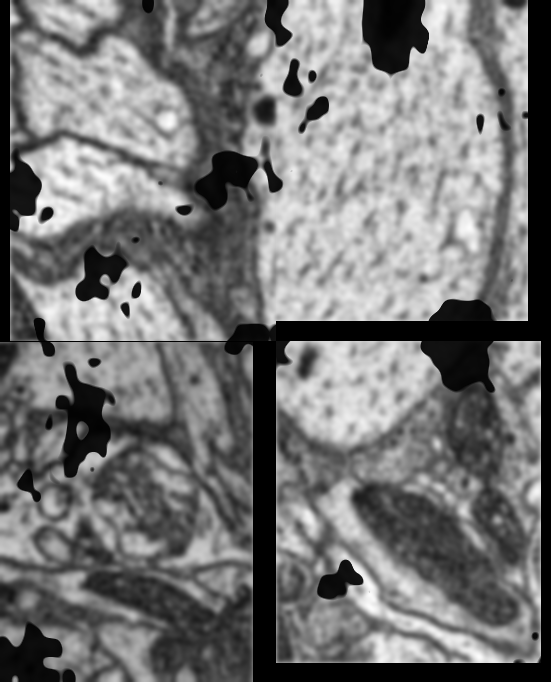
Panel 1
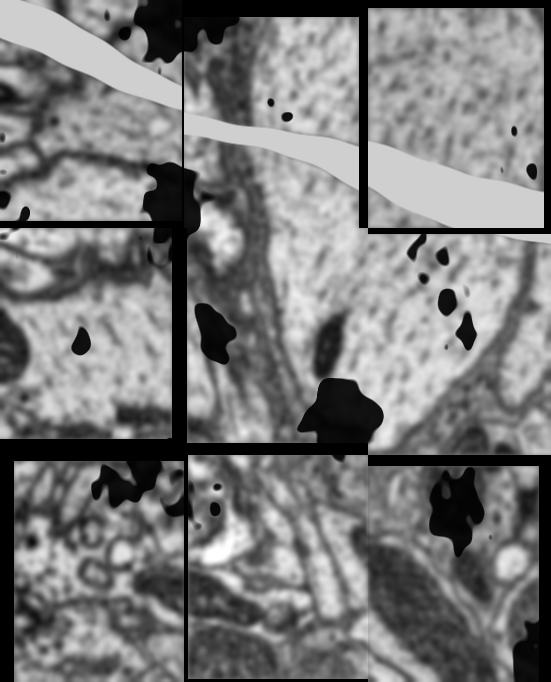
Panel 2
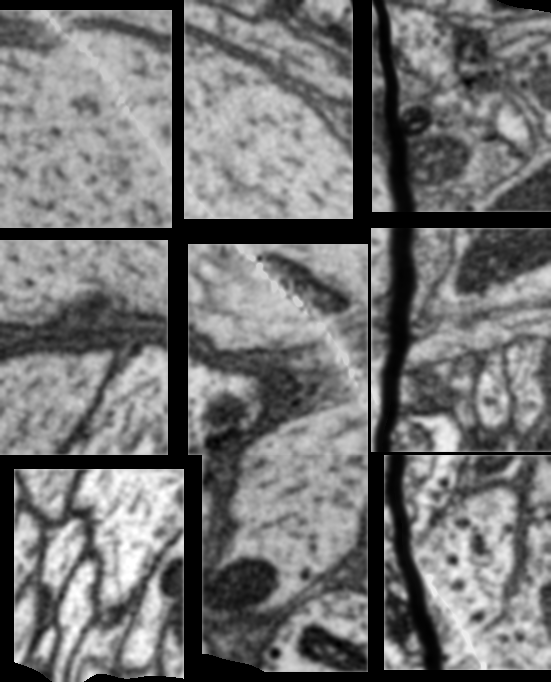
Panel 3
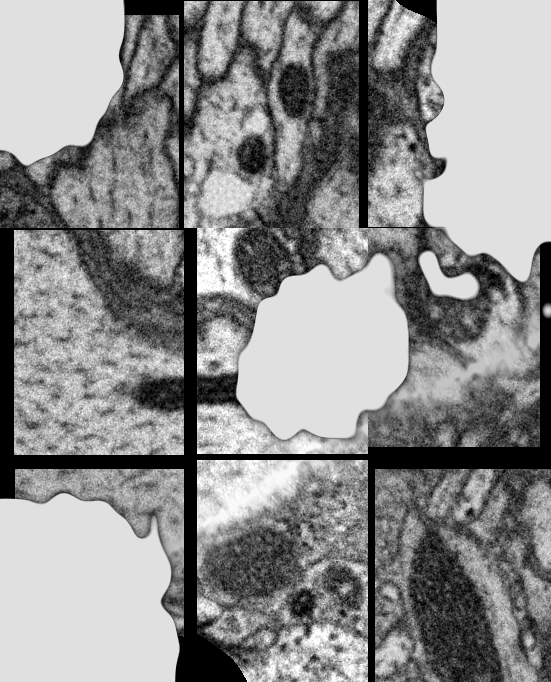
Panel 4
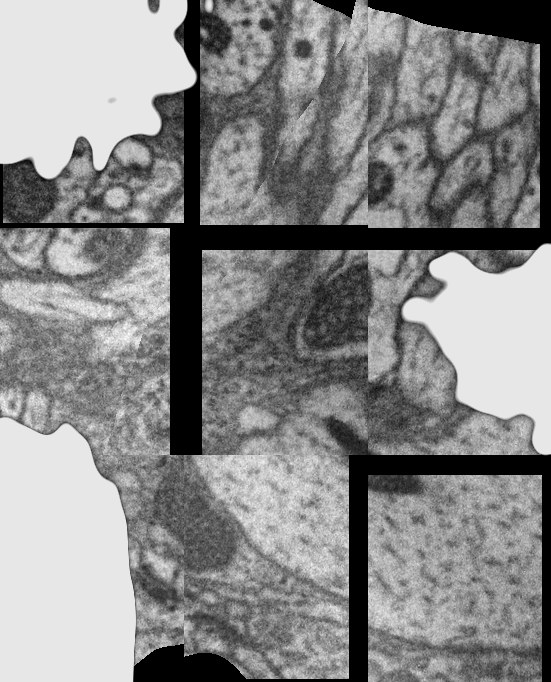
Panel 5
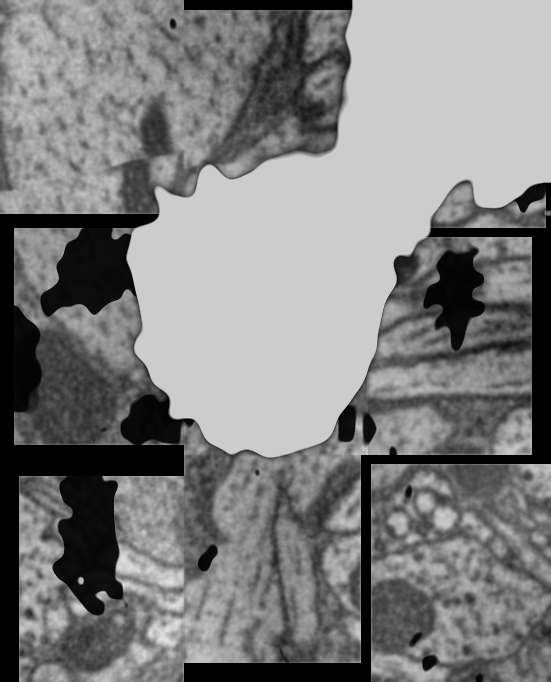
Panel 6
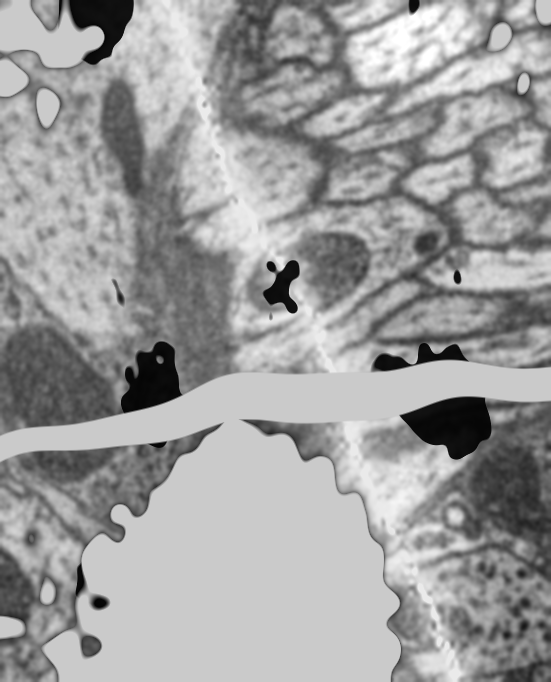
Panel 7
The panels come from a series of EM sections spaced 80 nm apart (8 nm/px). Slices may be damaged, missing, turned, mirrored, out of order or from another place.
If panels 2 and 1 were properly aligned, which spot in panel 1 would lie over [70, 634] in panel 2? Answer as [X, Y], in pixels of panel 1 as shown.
[33, 605]

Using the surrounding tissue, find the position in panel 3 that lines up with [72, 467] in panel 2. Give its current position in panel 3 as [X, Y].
[356, 556]

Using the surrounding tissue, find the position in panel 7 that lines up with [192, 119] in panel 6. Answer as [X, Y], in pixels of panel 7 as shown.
[170, 76]

